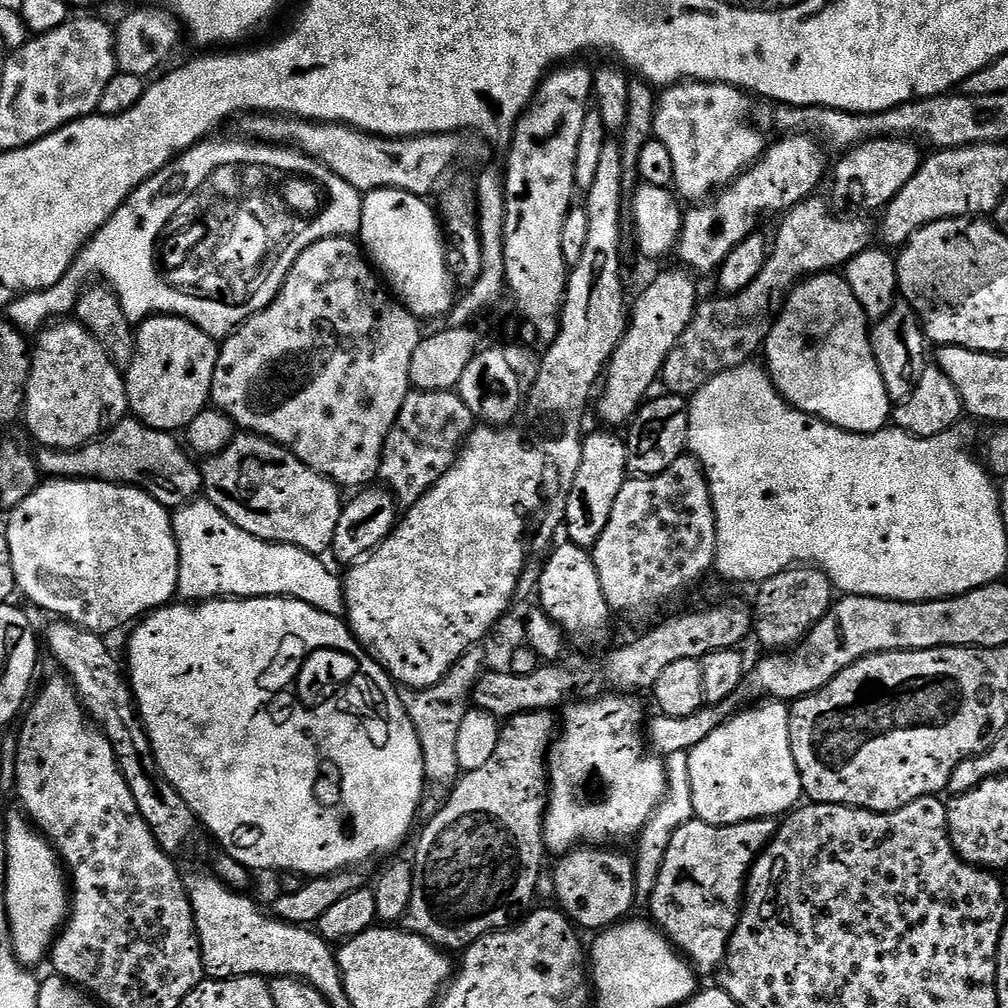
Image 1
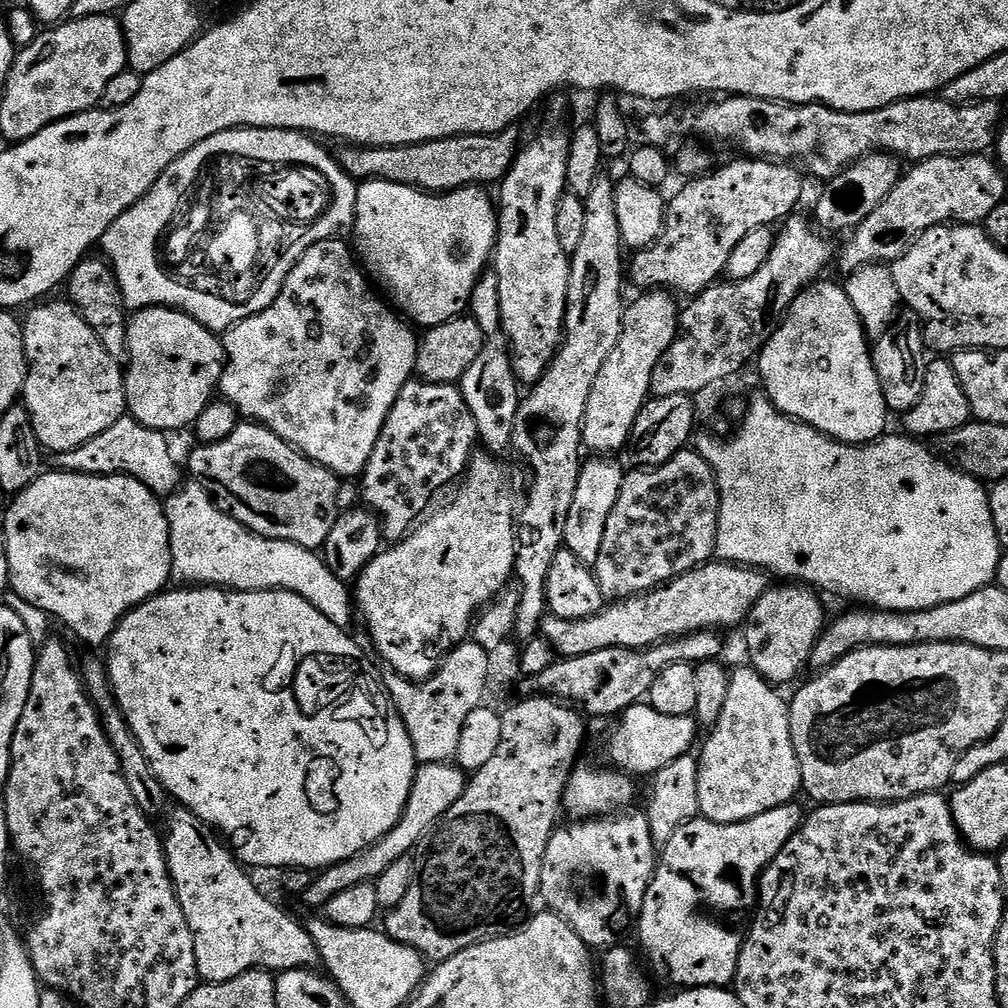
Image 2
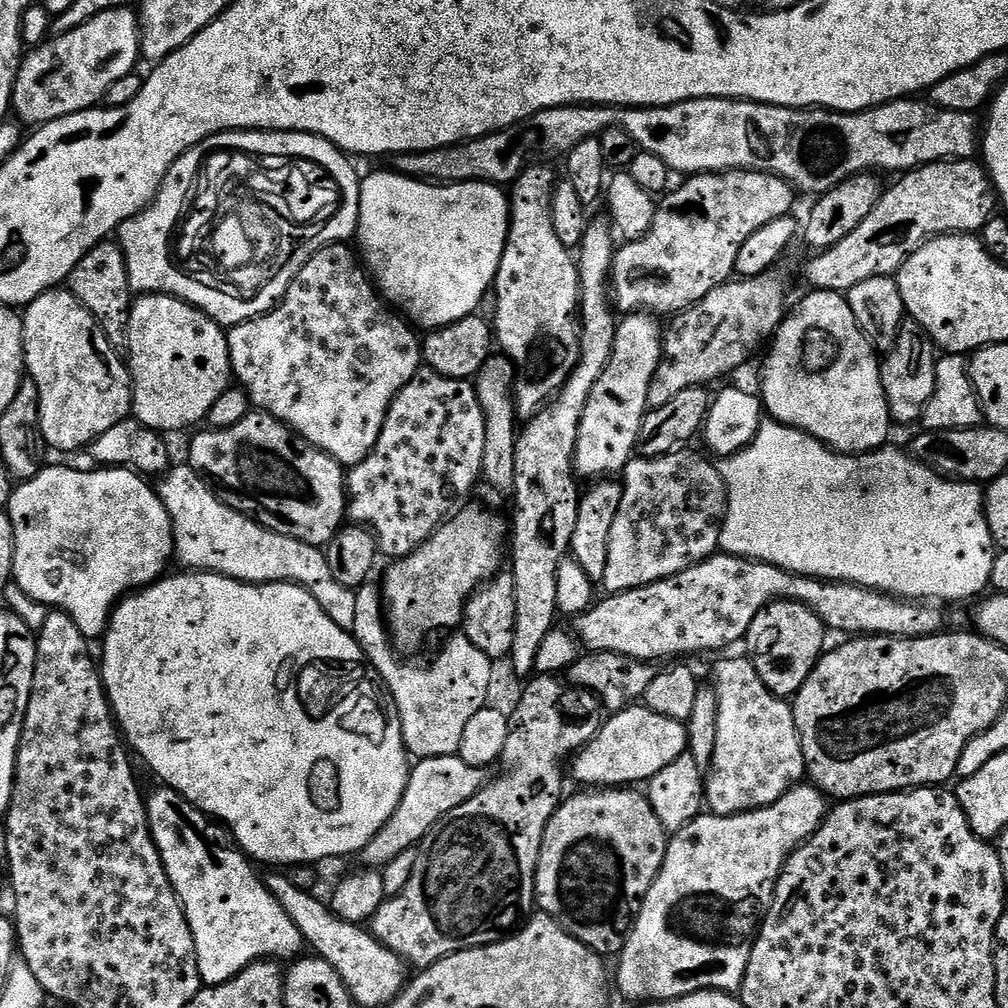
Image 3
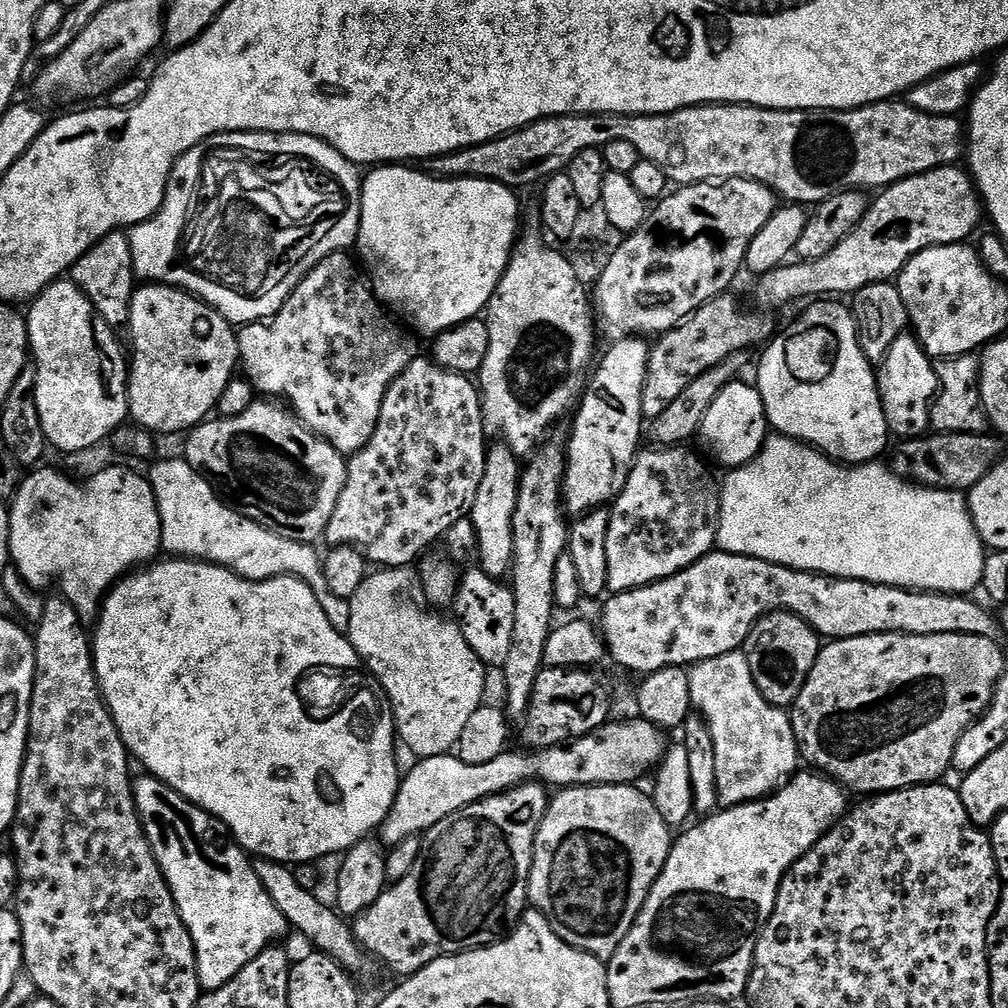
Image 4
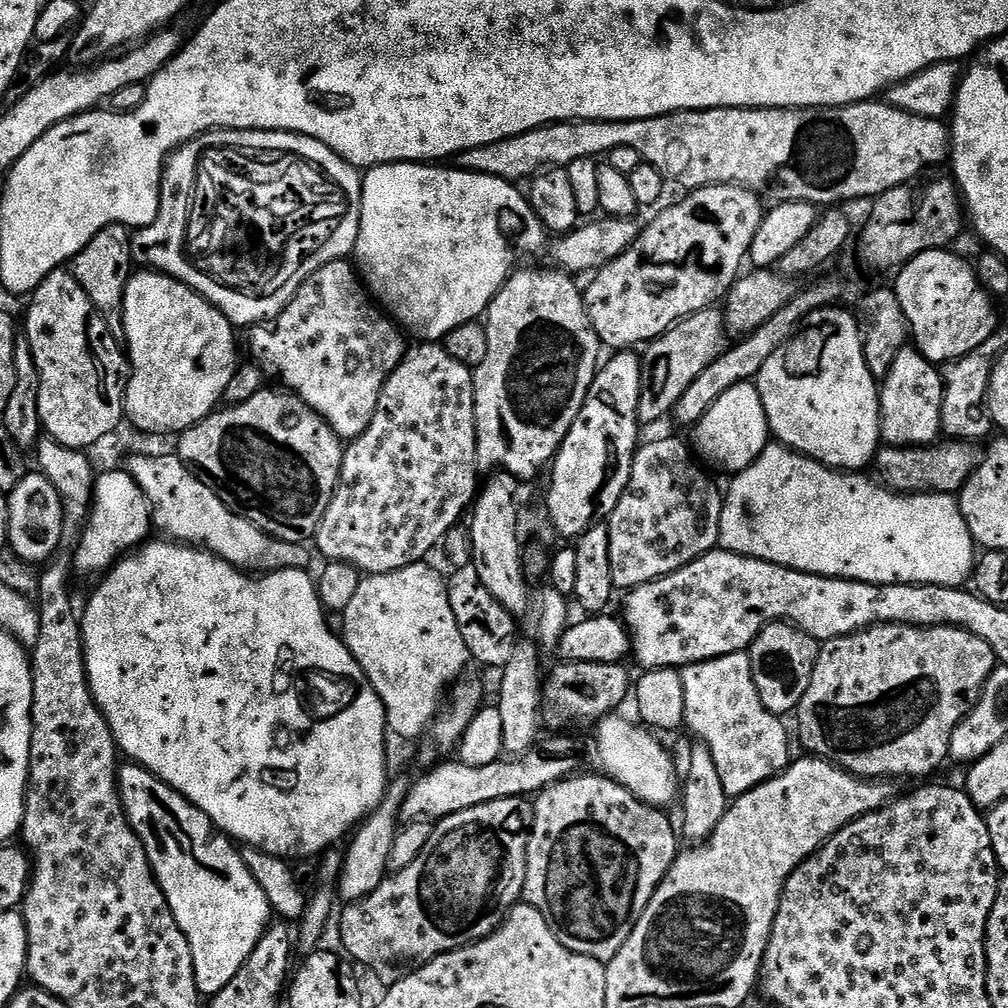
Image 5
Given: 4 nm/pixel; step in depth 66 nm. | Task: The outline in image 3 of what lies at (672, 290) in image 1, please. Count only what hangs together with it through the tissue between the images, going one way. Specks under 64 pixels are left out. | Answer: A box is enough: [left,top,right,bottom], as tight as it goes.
[574,312,664,478]

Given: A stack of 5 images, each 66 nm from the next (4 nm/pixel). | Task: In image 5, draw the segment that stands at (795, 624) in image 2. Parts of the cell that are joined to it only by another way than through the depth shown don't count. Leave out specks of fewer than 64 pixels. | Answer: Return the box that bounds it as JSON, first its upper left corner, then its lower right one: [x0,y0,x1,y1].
[746,622,821,718]

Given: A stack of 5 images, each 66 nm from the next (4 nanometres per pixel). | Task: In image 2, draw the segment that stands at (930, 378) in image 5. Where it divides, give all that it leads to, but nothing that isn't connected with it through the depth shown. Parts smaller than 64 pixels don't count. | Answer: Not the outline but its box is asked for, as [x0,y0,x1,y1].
[871,311,929,414]

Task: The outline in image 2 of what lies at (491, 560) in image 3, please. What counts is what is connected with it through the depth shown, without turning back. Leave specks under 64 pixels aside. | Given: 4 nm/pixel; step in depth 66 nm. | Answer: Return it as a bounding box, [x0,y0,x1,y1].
[354,451,518,681]

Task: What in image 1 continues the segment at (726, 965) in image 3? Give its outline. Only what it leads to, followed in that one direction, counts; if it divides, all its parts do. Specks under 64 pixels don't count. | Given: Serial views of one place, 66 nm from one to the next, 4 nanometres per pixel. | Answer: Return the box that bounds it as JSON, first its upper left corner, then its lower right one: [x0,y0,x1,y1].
[650,818,778,969]

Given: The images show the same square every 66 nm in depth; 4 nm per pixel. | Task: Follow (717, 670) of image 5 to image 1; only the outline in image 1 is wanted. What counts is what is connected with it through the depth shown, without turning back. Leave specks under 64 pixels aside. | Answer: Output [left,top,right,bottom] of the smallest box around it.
[689,702,804,826]

